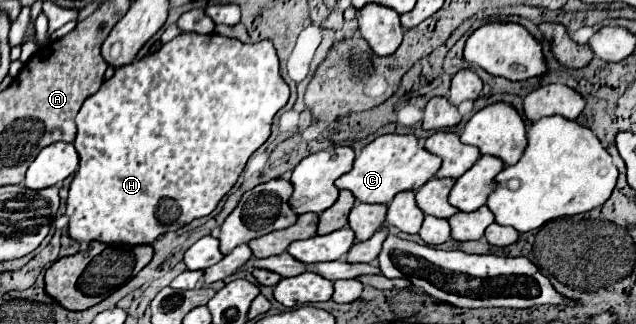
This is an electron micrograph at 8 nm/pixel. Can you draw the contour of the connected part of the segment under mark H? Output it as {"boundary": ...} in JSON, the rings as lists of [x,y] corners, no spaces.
{"boundary":[[[181,32],[181,36],[173,38],[169,44],[163,44],[157,52],[143,56],[141,60],[135,60],[127,66],[121,66],[115,70],[111,78],[107,78],[101,88],[95,92],[95,96],[89,96],[79,114],[77,114],[77,138],[75,138],[75,150],[79,154],[79,168],[69,188],[67,198],[67,216],[69,216],[69,236],[79,242],[91,242],[99,240],[105,244],[151,244],[157,236],[177,230],[185,224],[189,224],[195,218],[207,216],[215,210],[219,200],[233,188],[237,178],[241,176],[249,156],[269,138],[271,134],[271,122],[279,108],[283,108],[289,100],[289,84],[281,76],[279,56],[275,52],[275,46],[269,38],[259,42],[241,42],[237,38],[227,38],[221,34],[197,34],[197,32]]]}

